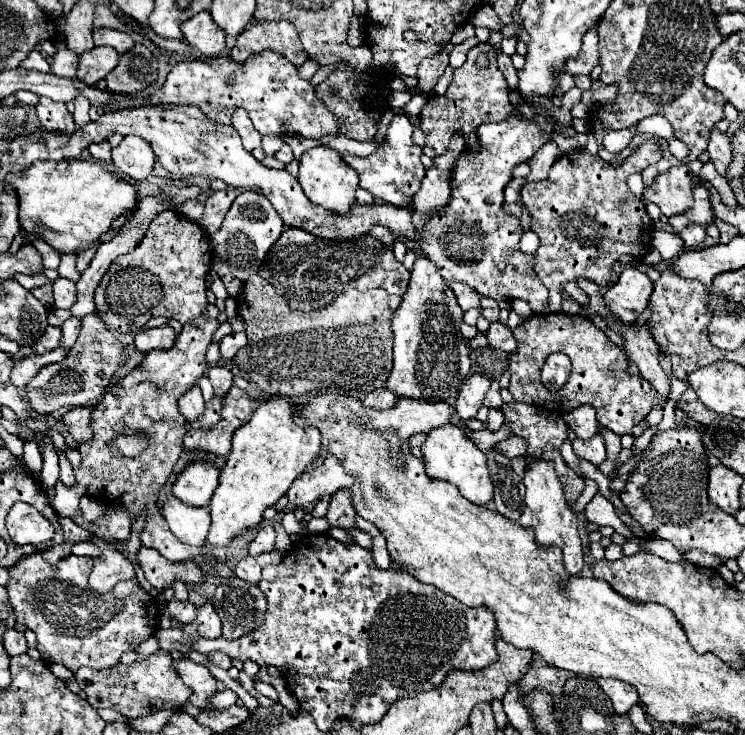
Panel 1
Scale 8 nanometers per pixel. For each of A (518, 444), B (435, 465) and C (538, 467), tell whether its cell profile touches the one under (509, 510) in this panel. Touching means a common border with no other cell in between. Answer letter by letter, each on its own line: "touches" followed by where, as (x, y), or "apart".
A: touches (502, 453)
B: touches (490, 477)
C: touches (523, 499)

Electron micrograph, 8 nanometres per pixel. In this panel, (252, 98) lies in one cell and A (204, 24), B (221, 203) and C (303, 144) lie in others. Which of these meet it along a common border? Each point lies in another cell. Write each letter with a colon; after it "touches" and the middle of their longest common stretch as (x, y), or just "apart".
A: touches (214, 57)
B: apart
C: touches (301, 135)

